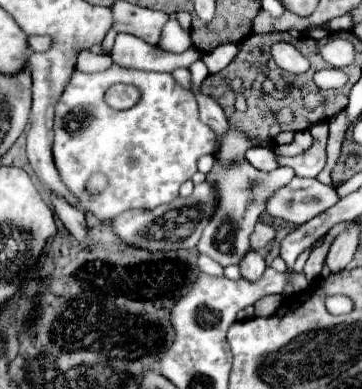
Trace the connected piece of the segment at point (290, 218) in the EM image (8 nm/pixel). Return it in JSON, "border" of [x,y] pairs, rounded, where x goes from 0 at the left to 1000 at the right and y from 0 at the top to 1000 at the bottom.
{"border":[[[815,452],[782,488],[765,488],[760,504],[743,509],[738,550],[831,581],[931,514],[936,504],[920,478],[898,478],[876,458]]]}

